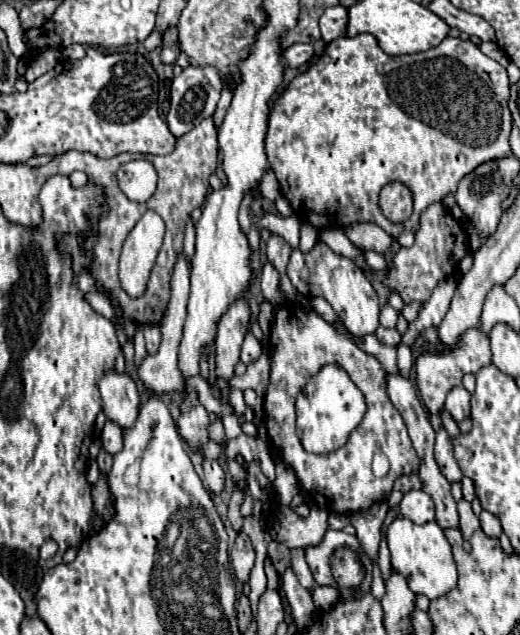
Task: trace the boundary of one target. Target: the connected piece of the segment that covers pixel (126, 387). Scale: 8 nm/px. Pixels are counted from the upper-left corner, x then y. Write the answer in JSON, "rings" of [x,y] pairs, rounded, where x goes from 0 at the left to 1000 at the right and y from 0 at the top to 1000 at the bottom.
{"rings":[[[210,584],[198,591],[190,613],[206,660],[225,666],[233,676],[248,676],[267,650],[267,619],[256,597],[244,587],[229,591]]]}

